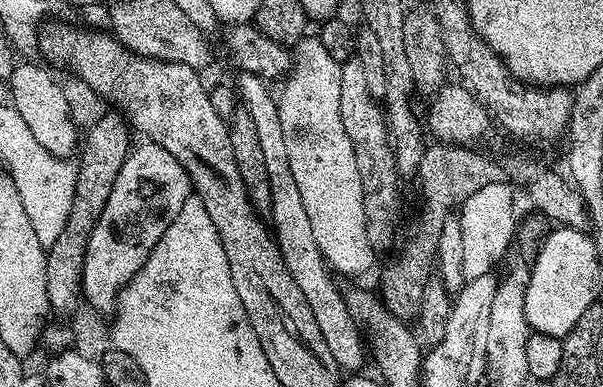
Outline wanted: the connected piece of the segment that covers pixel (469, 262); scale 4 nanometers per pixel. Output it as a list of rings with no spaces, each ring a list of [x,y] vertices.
[[[508,182],[487,185],[479,189],[479,193],[467,197],[459,208],[465,228],[463,273],[466,280],[490,274],[493,266],[508,253],[509,247],[511,251],[519,219],[513,216],[513,191],[509,186]]]

